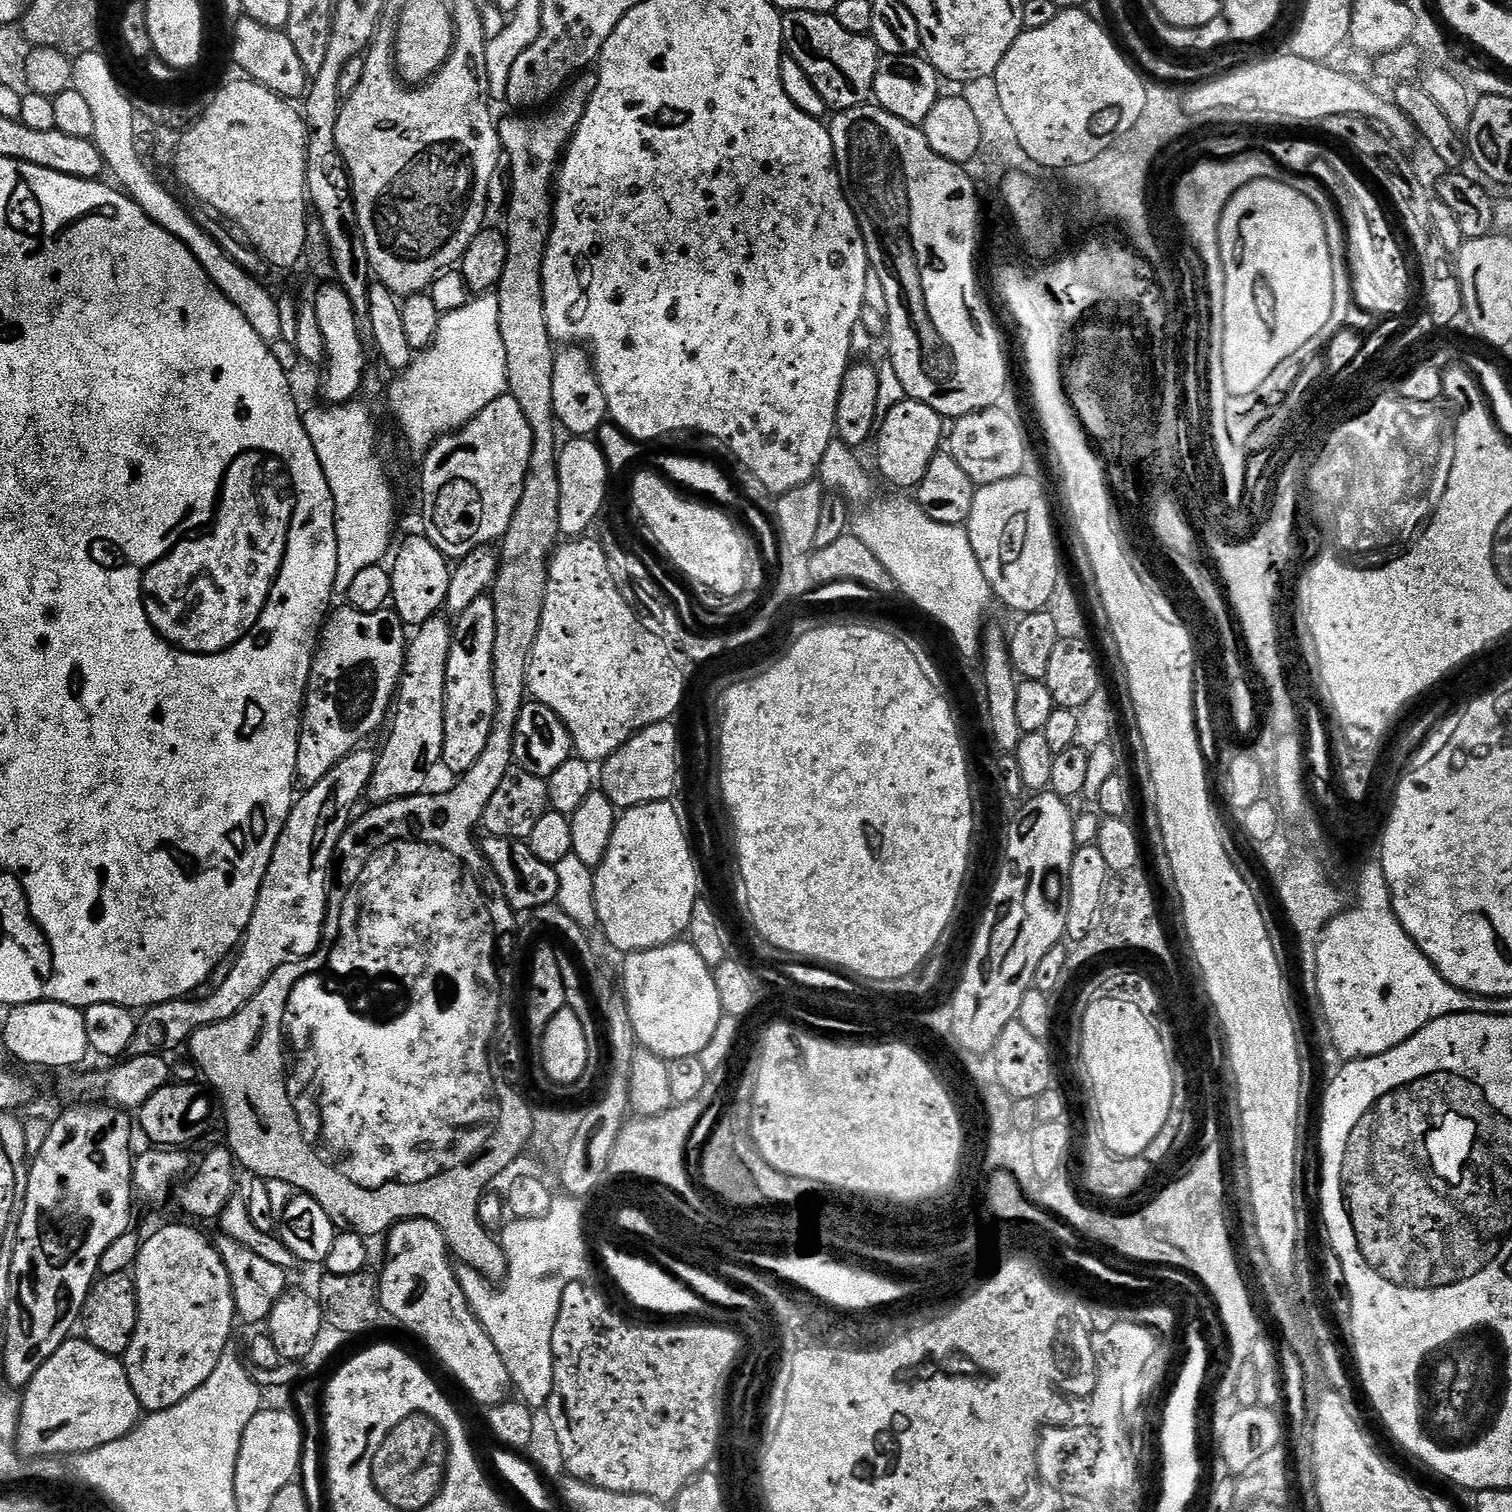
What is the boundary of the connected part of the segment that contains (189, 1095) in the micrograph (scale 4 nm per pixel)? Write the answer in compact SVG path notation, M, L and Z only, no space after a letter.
M169 1082L154 1094L150 1094L150 1098L138 1110L139 1131L141 1128L156 1143L153 1145L163 1146L168 1150L176 1150L181 1146L188 1146L184 1144L192 1144L195 1140L202 1139L211 1130L215 1120L217 1123L218 1097L211 1087L200 1082Z

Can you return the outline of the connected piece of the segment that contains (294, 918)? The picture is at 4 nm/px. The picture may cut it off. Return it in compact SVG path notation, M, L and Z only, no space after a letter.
M361 746L346 754L316 784L311 785L304 793L299 793L293 803L290 814L284 823L282 834L274 846L274 854L270 854L270 866L266 866L266 874L262 878L262 886L258 890L258 898L254 902L252 917L248 923L248 931L242 937L242 943L235 953L236 961L227 981L218 989L211 989L208 997L181 998L167 1000L161 1004L154 1004L139 1013L134 1030L134 1042L130 1042L127 1050L129 1057L154 1056L163 1053L163 1048L176 1048L179 1044L187 1045L195 1032L211 1024L226 1022L226 1018L234 1018L262 986L282 966L295 960L306 958L318 950L320 940L324 936L324 919L328 916L328 889L330 887L330 873L334 868L336 847L346 831L354 813L356 803L368 791L368 783L376 769L377 749Z

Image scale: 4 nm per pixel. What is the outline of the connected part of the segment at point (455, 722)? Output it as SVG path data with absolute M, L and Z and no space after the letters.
M487 595L478 598L455 621L452 630L450 658L446 662L446 706L444 707L444 737L442 764L459 778L482 758L490 730L494 726L496 698L494 696L494 646L496 614Z

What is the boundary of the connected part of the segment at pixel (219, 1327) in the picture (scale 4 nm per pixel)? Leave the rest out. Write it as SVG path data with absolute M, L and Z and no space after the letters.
M168 1224L141 1246L136 1256L134 1279L138 1322L134 1338L122 1357L124 1369L141 1409L145 1413L161 1412L194 1394L194 1390L214 1374L214 1366L218 1366L222 1354L230 1347L231 1340L228 1339L232 1336L232 1323L238 1320L232 1287L215 1243L188 1224Z

